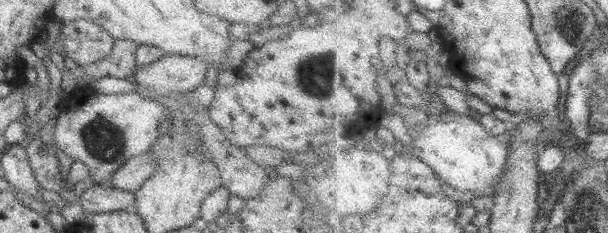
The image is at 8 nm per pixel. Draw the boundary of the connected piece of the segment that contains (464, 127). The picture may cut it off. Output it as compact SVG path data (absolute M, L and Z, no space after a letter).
M448 113L435 115L420 131L419 136L412 138L413 151L415 155L424 163L434 168L439 177L452 188L462 192L470 192L476 197L492 196L499 186L503 173L507 170L507 157L509 156L509 146L506 140L500 136L492 135L479 120L474 121L472 116Z

